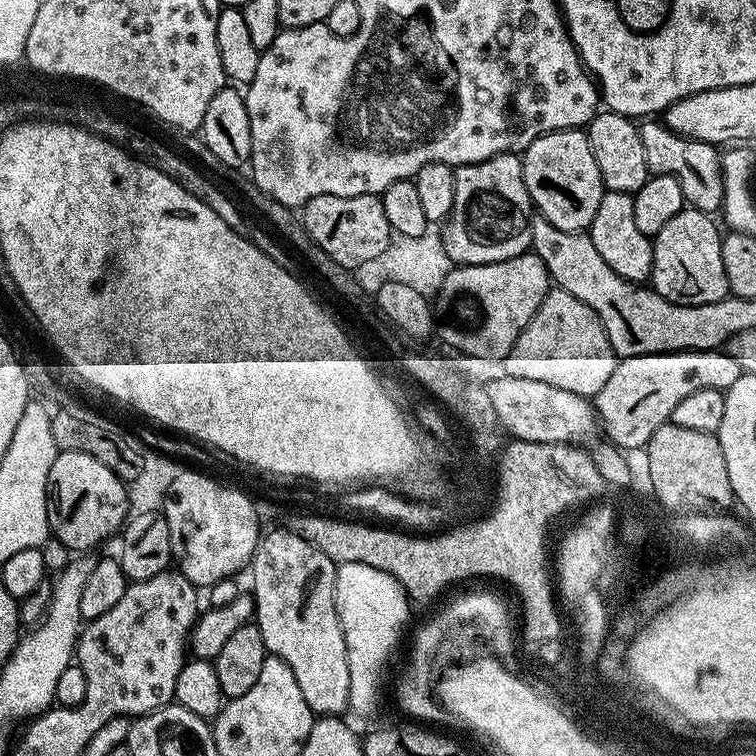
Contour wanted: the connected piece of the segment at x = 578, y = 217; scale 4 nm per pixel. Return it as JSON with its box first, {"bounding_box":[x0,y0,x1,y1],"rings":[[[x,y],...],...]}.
{"bounding_box":[522,128,606,232],"rings":[[[567,128],[561,132],[546,132],[530,142],[522,159],[524,181],[535,211],[558,226],[558,230],[584,232],[591,229],[606,189],[594,150],[590,150],[587,131]]]}

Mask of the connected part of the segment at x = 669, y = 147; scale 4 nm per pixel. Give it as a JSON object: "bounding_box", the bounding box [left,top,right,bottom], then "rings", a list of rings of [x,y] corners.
{"bounding_box":[639,118,724,214],"rings":[[[648,118],[639,125],[642,148],[646,150],[649,173],[678,178],[685,201],[699,212],[716,214],[724,203],[724,170],[722,156],[713,145],[691,140],[669,130],[667,124]]]}

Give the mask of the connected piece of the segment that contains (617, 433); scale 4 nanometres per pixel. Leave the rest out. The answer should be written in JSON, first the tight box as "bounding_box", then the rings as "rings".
{"bounding_box":[594,350,742,450],"rings":[[[727,350],[710,352],[659,352],[625,356],[617,363],[610,382],[594,397],[597,415],[607,439],[621,450],[643,449],[658,426],[669,423],[674,406],[698,390],[713,388],[724,392],[742,375],[738,362]]]}

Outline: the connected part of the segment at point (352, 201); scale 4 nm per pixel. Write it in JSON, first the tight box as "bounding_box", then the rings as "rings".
{"bounding_box":[302,196,392,270],"rings":[[[319,196],[304,205],[302,221],[311,243],[349,270],[379,261],[391,245],[392,222],[380,196]]]}

